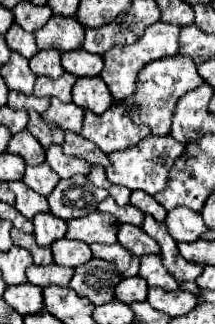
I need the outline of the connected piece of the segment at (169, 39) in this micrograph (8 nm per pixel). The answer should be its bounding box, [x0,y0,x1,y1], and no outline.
[100,21,180,101]

